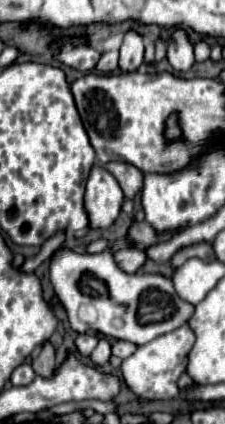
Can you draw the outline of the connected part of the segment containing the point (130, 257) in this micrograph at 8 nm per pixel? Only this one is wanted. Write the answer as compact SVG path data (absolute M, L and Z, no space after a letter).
M121 249L115 253L115 263L125 273L135 273L145 263L145 253L139 249Z

